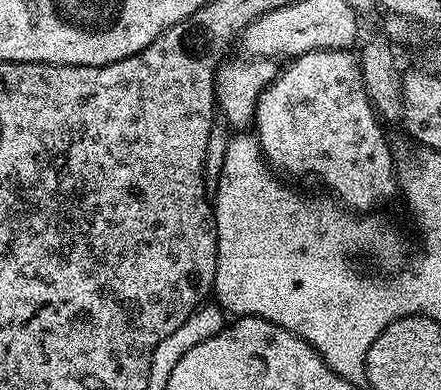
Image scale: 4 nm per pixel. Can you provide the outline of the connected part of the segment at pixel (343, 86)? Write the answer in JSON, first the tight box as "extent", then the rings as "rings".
{"extent":[252,50,400,212],"rings":[[[317,50],[287,61],[279,69],[278,77],[259,96],[252,130],[271,171],[287,174],[290,178],[315,178],[320,185],[331,190],[329,193],[345,209],[374,212],[393,194],[395,197],[400,187],[396,162],[394,166],[390,146],[382,135],[383,123],[370,105],[370,97],[362,83],[362,66],[352,55],[350,50]]]}

